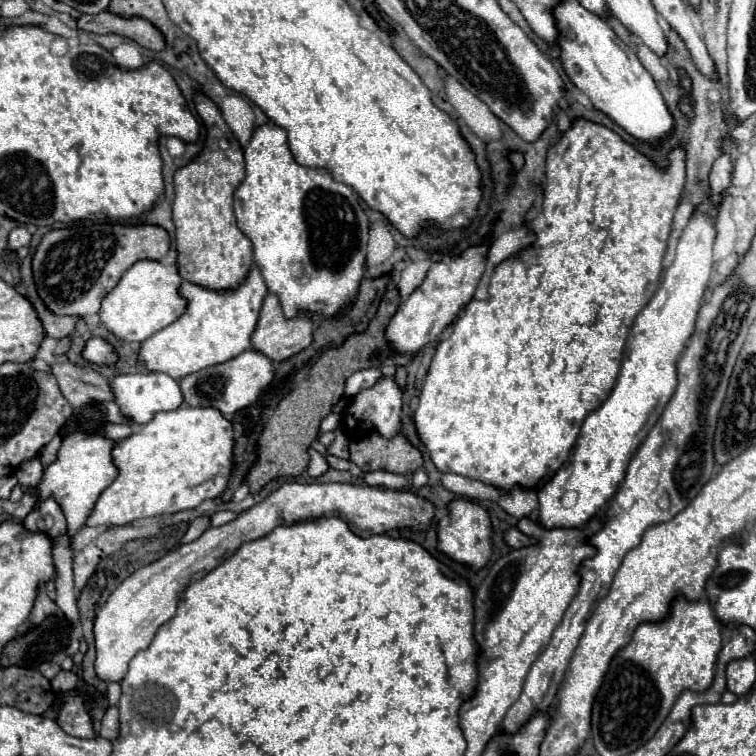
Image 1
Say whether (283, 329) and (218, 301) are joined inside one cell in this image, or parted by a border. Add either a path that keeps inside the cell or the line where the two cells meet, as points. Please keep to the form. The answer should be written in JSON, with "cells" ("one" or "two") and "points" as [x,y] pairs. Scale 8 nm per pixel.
{"cells":"two","points":[[251,349],[250,339],[255,331],[263,300],[268,293]]}

